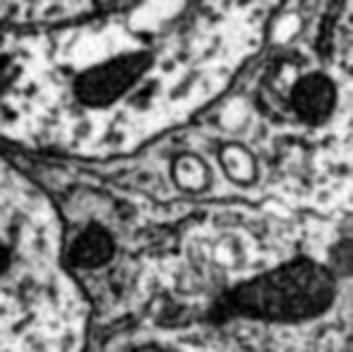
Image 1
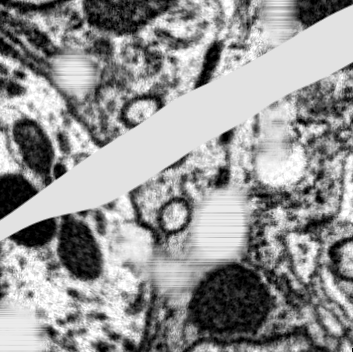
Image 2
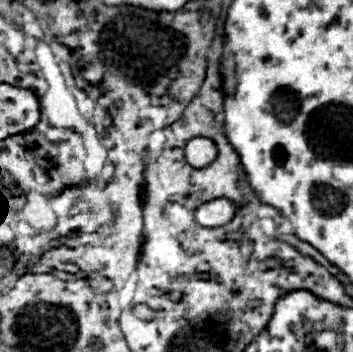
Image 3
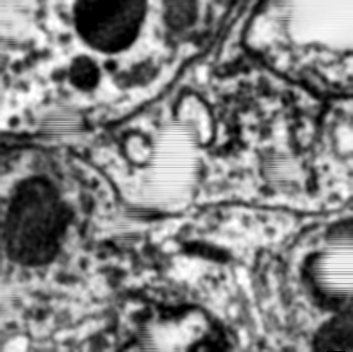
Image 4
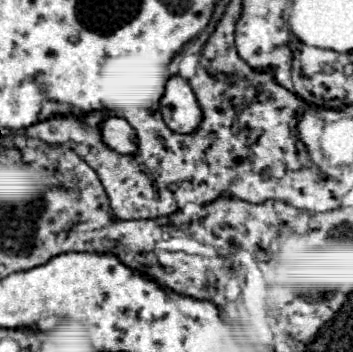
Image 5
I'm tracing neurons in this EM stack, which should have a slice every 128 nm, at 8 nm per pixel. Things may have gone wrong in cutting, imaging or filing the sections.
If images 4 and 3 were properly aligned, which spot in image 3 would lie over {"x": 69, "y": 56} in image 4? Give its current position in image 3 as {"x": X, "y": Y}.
{"x": 309, "y": 85}

